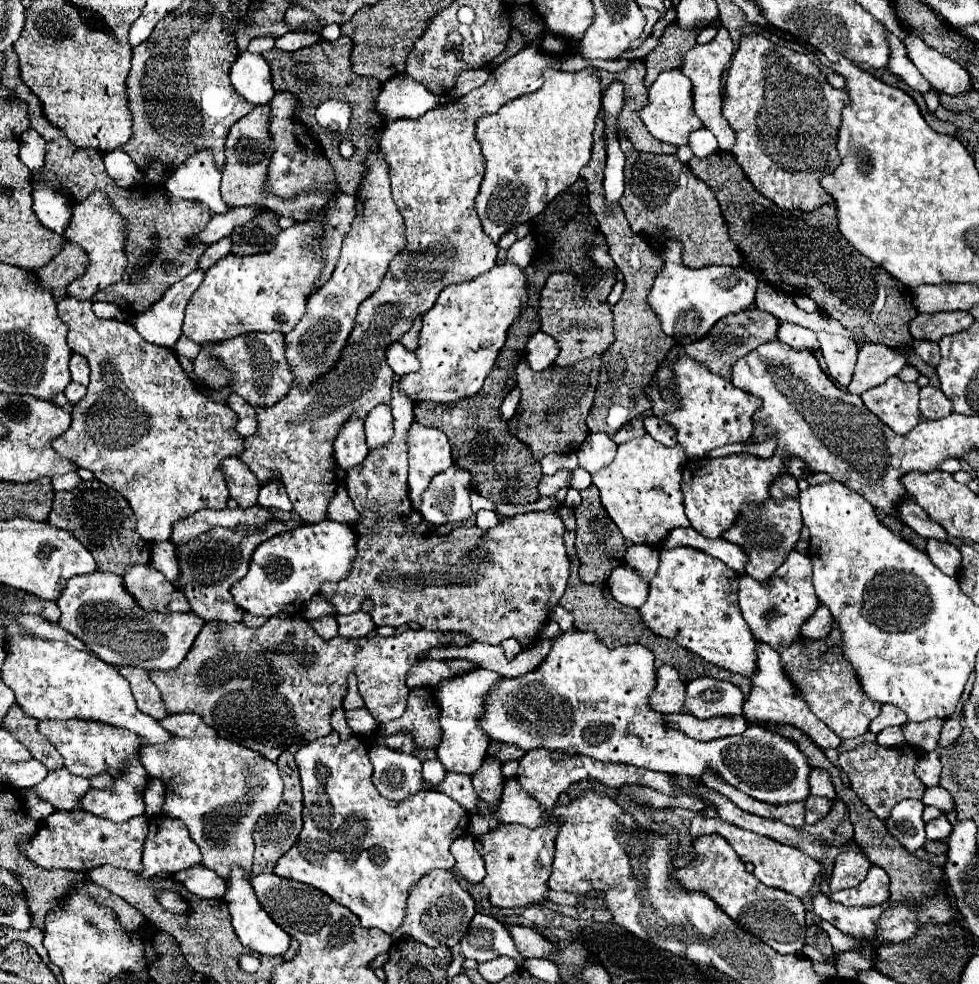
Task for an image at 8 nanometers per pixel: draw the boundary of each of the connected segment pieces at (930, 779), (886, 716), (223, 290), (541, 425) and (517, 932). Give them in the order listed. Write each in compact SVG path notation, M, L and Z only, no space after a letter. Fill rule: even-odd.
M923 751L921 759L917 759L917 779L921 779L925 787L935 787L939 783L939 775L941 775L941 763L937 751L931 753Z
M887 703L885 707L881 707L881 713L871 721L869 731L879 733L879 731L883 731L885 727L891 727L891 725L903 725L903 723L907 723L905 713L903 713L899 707L889 707L889 703Z
M313 219L313 221L303 221L295 223L293 227L281 231L277 235L275 249L269 253L257 253L257 255L225 255L219 259L213 267L205 271L205 279L187 303L185 309L185 323L183 323L183 333L191 341L203 345L203 343L219 343L225 339L233 339L241 333L249 331L279 331L279 333L289 333L293 327L299 323L299 319L307 311L307 299L313 293L313 287L317 283L317 277L321 277L321 271L325 267L323 261L323 251L325 251L325 231L327 223L323 219Z
M543 331L531 335L525 351L529 363L521 359L521 363L517 365L517 387L521 389L521 401L515 417L509 421L511 433L531 449L537 461L541 461L545 475L553 475L561 467L571 471L577 469L577 457L579 457L579 467L591 475L601 471L601 467L607 467L615 459L617 445L605 433L589 433L589 427L585 425L585 417L589 415L595 397L601 357L595 355L591 359L579 361L575 363L575 367L557 367L553 365L559 353L557 341ZM529 365L533 367L533 371Z
M509 925L509 931L517 943L517 949L523 957L543 957L549 959L549 955L557 955L559 947L553 947L553 943L549 939L545 939L543 935L537 935L537 931L533 931L531 927L523 927L523 925Z

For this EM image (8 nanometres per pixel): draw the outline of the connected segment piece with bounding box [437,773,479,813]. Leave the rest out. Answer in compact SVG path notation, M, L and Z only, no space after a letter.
M447 773L437 789L455 799L467 813L473 813L473 807L477 807L479 803L479 795L473 791L473 785L465 773Z

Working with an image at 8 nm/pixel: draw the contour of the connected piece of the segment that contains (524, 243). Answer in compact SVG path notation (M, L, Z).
M529 233L527 237L523 237L511 245L511 249L507 251L507 261L521 265L521 267L527 267L533 255L535 255L535 239Z

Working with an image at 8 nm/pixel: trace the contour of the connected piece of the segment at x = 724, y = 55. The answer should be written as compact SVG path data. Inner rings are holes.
M721 25L719 27L719 33L715 35L715 39L707 45L695 45L693 51L689 51L683 59L683 65L681 65L681 71L691 79L693 83L693 109L695 109L695 115L703 121L703 125L707 129L713 131L713 135L717 137L719 141L719 149L721 151L731 151L733 143L735 143L735 137L733 135L733 127L729 127L729 123L725 123L723 119L723 95L721 95L721 77L723 77L723 71L727 67L727 63L731 61L731 55L733 55L733 41L729 37L729 31Z

